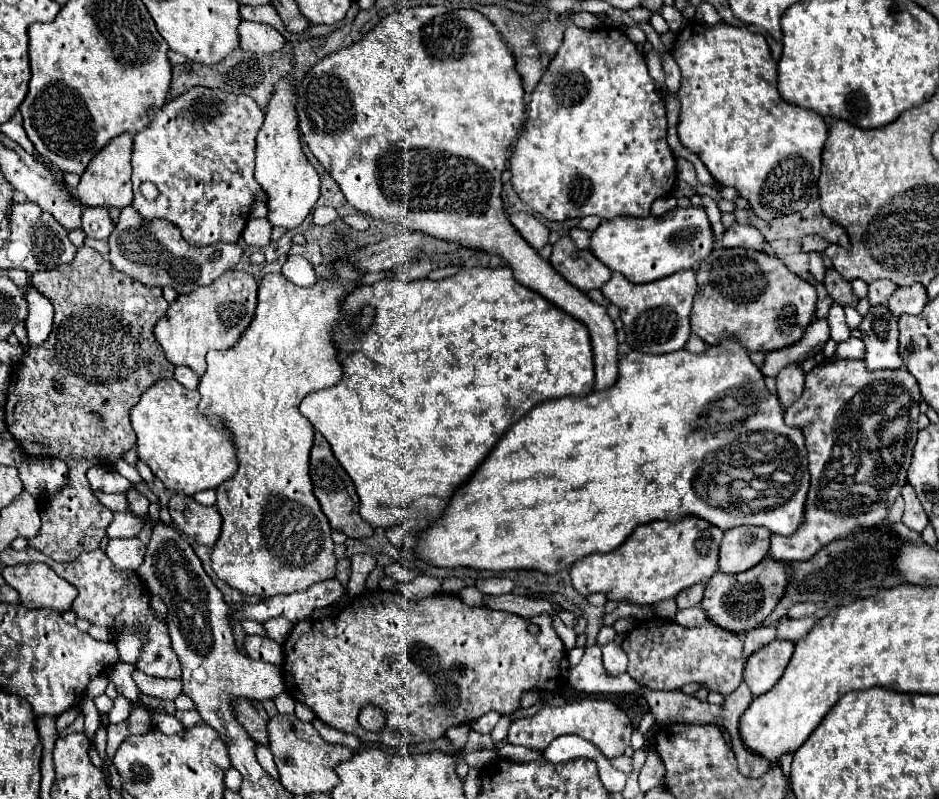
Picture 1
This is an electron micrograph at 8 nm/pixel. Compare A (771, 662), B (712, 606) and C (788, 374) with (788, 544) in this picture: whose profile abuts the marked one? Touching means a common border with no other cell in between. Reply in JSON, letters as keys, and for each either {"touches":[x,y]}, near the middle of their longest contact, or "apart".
{"A":"apart","B":{"touches":[778,559]},"C":{"touches":[801,393]}}

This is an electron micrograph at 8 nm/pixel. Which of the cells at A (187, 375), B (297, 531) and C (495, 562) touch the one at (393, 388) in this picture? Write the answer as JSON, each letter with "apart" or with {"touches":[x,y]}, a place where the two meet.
{"A":"apart","B":{"touches":[322,388]},"C":{"touches":[496,444]}}

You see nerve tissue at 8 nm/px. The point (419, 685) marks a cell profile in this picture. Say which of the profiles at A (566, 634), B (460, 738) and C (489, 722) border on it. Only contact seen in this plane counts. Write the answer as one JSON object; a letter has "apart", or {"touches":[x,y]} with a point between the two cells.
{"A":{"touches":[556,633]},"B":{"touches":[456,725]},"C":{"touches":[484,714]}}

